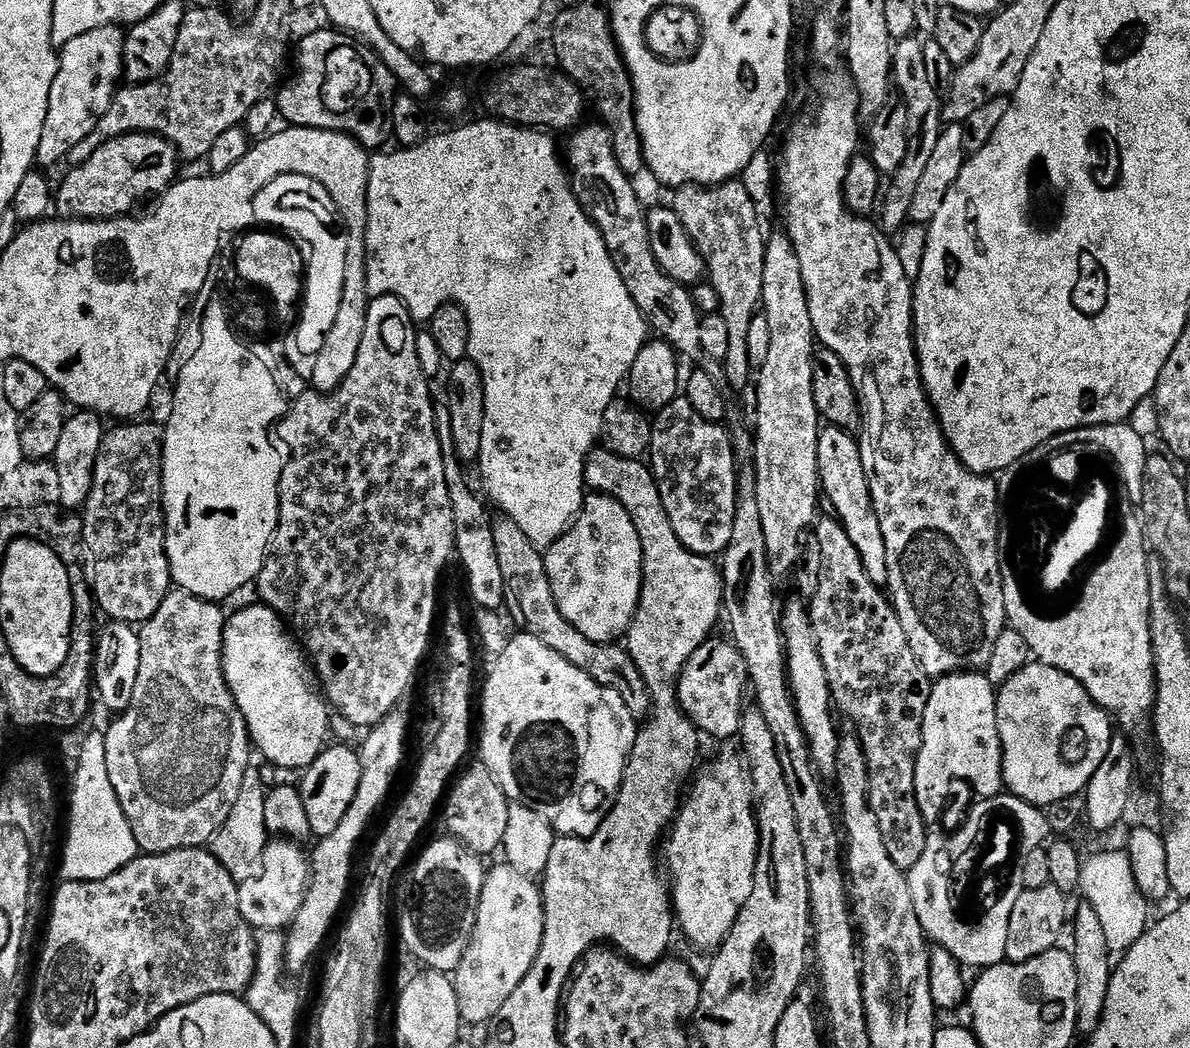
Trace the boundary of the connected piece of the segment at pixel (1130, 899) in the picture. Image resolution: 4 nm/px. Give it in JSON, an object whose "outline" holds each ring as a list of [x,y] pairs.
{"outline":[[[1127,851],[1098,852],[1083,861],[1079,891],[1101,919],[1106,946],[1113,954],[1123,954],[1147,931],[1149,901],[1137,887]]]}

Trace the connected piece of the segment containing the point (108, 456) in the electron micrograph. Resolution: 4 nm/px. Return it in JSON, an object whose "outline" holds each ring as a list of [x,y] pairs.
{"outline":[[[124,422],[116,426],[120,428],[109,427],[107,431],[105,431],[104,441],[102,442],[100,453],[96,459],[94,482],[88,495],[89,500],[84,503],[82,509],[84,518],[84,538],[82,543],[86,549],[87,563],[90,565],[90,592],[96,595],[96,600],[100,603],[101,610],[108,615],[107,619],[109,621],[117,620],[123,624],[133,626],[143,626],[150,618],[154,618],[158,606],[162,606],[162,602],[174,588],[170,562],[166,554],[166,538],[168,537],[168,532],[164,528],[164,498],[162,495],[162,485],[164,483],[164,430],[159,423],[157,425],[140,423],[144,422]]]}

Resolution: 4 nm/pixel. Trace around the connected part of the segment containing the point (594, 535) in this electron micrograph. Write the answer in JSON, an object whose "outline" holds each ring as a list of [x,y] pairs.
{"outline":[[[589,495],[580,515],[568,531],[544,552],[544,565],[550,578],[550,590],[554,590],[554,602],[566,622],[578,630],[578,634],[584,634],[590,638],[590,642],[611,644],[627,633],[640,601],[644,581],[644,555],[638,530],[634,530],[634,522],[630,522],[630,514],[626,514],[626,510],[613,496]]]}

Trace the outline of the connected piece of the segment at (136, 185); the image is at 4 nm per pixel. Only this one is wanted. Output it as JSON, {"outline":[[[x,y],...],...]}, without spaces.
{"outline":[[[128,132],[125,136],[105,139],[77,168],[72,168],[64,176],[60,188],[54,192],[54,212],[66,220],[114,220],[123,217],[139,200],[147,196],[155,197],[172,187],[177,179],[176,171],[182,165],[178,149],[166,138],[151,136],[149,132]]]}

